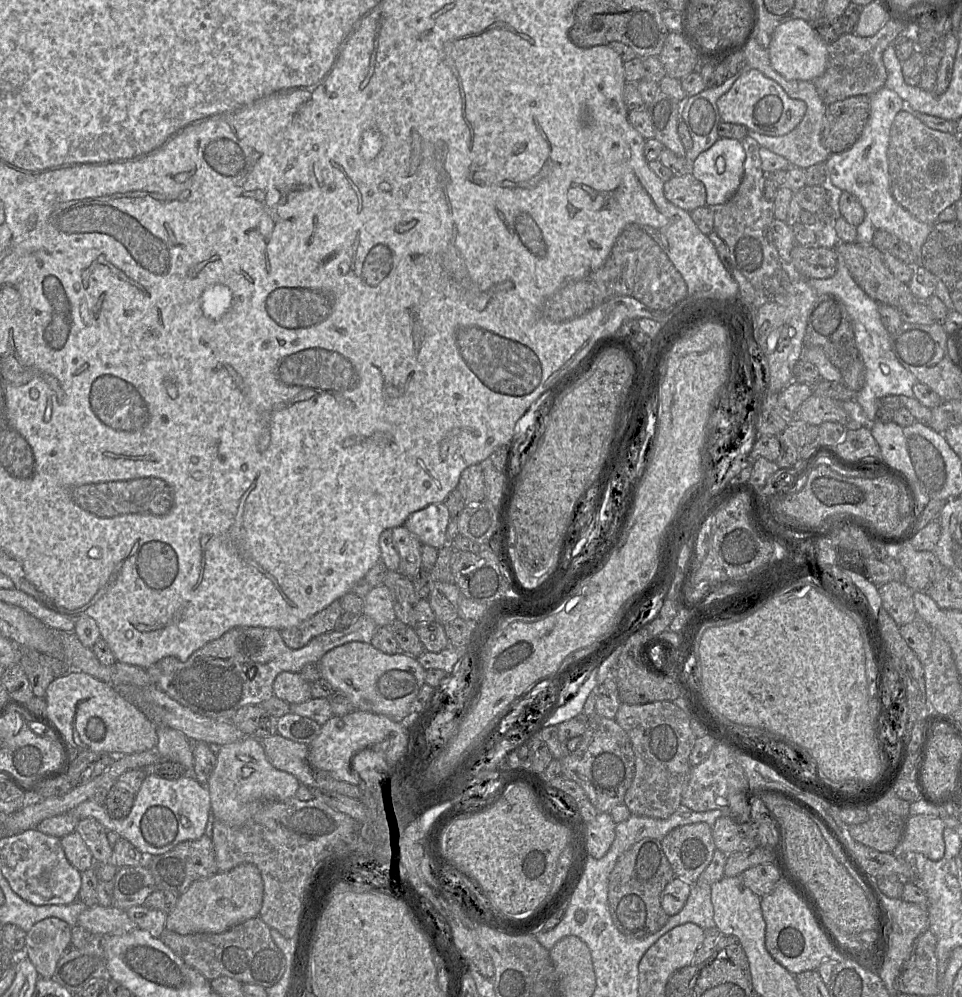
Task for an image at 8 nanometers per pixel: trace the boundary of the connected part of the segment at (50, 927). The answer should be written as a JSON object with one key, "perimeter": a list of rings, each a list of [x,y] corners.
{"perimeter":[[[48,917],[26,933],[23,954],[32,962],[39,977],[53,977],[59,959],[71,945],[71,928],[59,918]]]}

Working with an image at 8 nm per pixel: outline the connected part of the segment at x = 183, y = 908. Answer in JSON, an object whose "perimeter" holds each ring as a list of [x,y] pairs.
{"perimeter":[[[251,863],[218,872],[193,882],[179,895],[176,907],[167,914],[165,928],[180,935],[223,933],[259,915],[263,900],[263,880],[259,869]]]}

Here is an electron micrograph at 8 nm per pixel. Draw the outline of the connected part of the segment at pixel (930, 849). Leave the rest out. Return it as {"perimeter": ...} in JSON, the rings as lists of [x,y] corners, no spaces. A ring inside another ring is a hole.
{"perimeter":[[[938,815],[909,816],[897,849],[888,853],[918,852],[930,860],[938,861],[945,852],[944,829],[945,823]]]}

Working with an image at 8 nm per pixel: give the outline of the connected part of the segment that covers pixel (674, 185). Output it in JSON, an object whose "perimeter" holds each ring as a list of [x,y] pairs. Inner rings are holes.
{"perimeter":[[[691,172],[682,176],[672,176],[664,182],[663,190],[669,202],[685,211],[691,212],[706,206],[705,186]]]}

